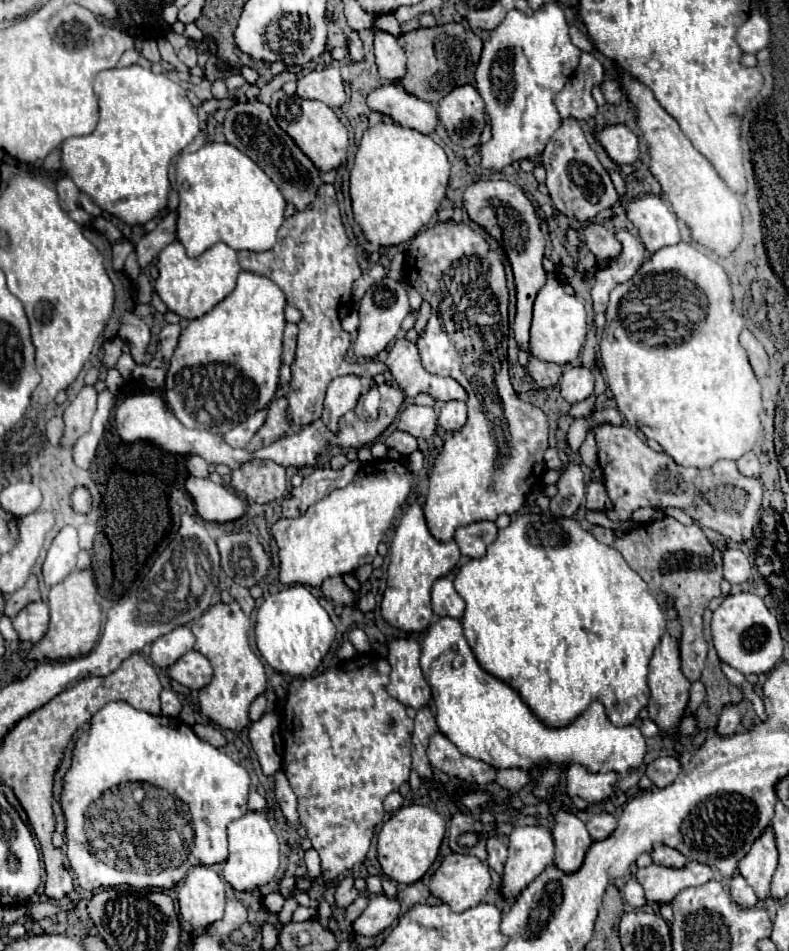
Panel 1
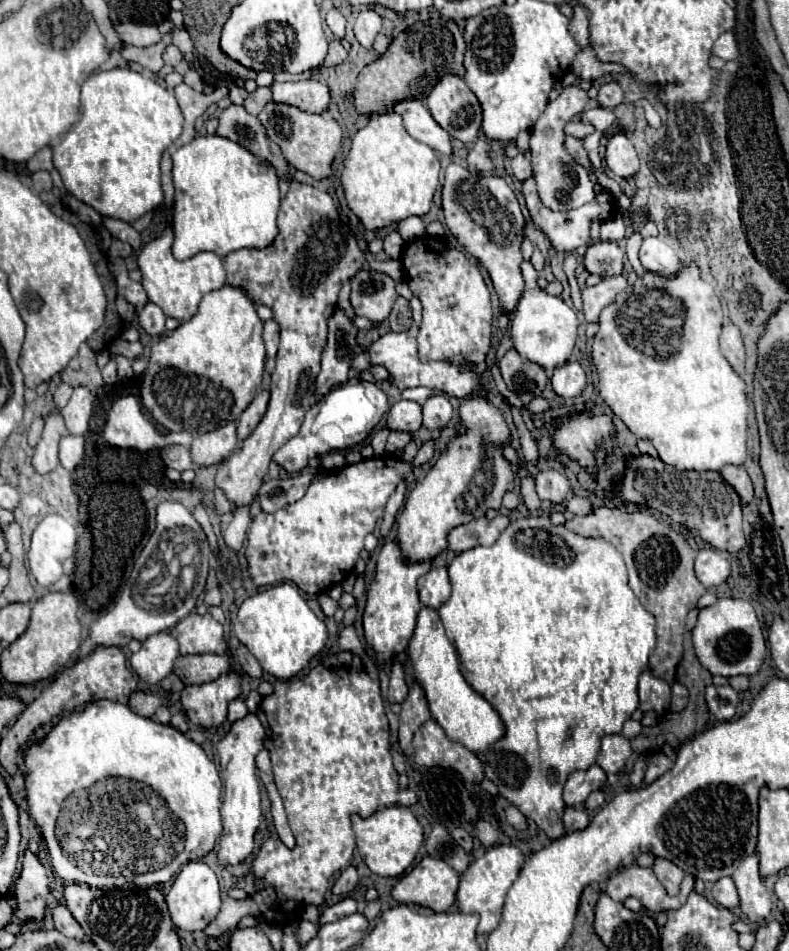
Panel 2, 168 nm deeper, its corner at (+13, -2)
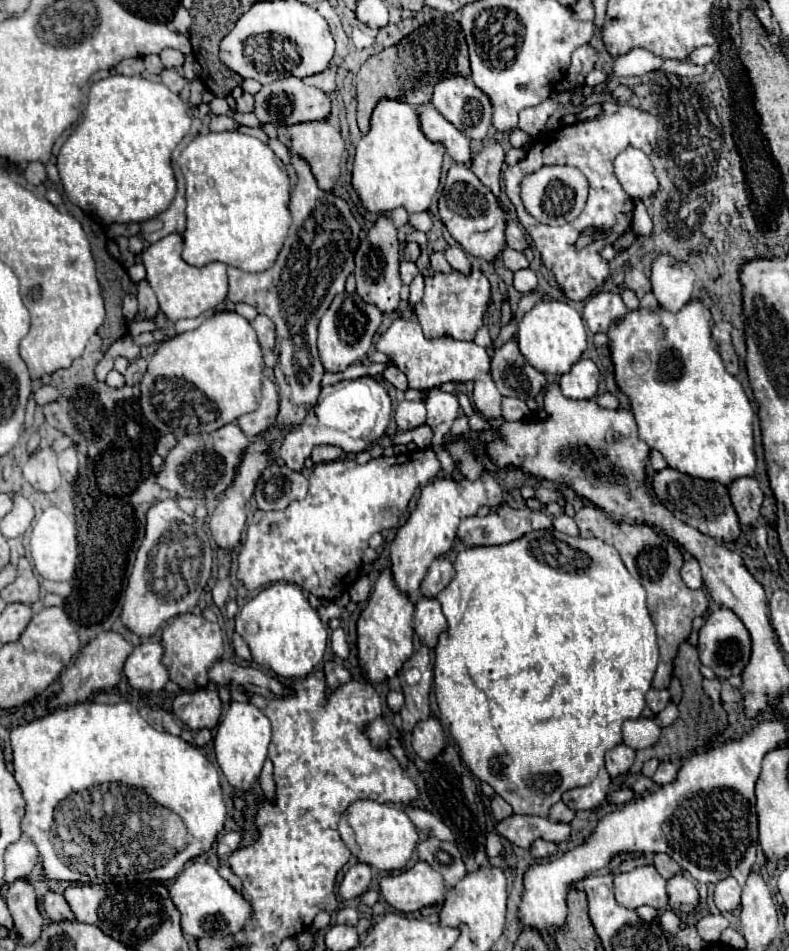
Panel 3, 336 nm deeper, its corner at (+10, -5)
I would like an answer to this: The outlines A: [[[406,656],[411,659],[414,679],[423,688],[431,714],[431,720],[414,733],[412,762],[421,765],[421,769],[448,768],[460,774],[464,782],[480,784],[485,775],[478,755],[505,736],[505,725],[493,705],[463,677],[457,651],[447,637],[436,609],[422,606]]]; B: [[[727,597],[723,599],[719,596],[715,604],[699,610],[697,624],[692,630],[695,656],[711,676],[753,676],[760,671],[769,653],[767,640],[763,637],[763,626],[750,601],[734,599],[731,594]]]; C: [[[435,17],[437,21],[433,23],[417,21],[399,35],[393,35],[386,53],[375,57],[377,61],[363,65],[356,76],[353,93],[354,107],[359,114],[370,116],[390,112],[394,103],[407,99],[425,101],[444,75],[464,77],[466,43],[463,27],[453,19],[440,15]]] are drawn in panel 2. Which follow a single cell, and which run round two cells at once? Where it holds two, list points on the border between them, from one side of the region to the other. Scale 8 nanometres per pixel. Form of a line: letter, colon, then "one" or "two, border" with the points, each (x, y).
A: two, border (431, 720), (434, 720), (440, 726), (449, 739), (459, 742), (477, 756)
B: one
C: one

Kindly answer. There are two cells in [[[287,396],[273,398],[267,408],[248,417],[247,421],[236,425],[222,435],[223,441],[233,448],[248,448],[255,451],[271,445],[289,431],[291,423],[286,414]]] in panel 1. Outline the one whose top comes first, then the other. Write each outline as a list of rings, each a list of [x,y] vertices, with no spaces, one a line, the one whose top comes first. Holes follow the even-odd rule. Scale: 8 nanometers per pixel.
[[[287,396],[273,398],[267,406],[264,424],[256,430],[256,434],[248,442],[248,450],[255,451],[261,447],[271,445],[274,441],[281,439],[289,431],[291,423],[288,422],[286,414],[288,407]]]
[[[267,408],[254,413],[248,417],[247,421],[236,425],[233,429],[229,429],[222,435],[223,441],[233,448],[247,448],[248,442],[256,434],[256,430],[264,424],[265,414],[267,414]]]

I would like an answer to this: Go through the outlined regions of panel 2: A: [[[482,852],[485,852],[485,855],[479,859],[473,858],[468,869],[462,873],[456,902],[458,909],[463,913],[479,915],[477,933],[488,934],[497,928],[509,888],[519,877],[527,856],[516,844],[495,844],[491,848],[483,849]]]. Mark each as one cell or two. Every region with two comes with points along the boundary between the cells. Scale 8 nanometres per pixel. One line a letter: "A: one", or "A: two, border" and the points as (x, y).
A: one

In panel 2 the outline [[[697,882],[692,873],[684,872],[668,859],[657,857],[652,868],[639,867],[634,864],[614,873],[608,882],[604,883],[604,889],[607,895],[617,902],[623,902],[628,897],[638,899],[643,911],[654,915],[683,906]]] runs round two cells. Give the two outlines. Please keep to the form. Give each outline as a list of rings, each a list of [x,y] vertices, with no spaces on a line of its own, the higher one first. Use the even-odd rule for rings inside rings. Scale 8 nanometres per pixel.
[[[661,857],[654,860],[652,870],[669,895],[673,896],[679,893],[686,872],[679,869],[672,861]]]
[[[634,864],[614,873],[608,882],[604,883],[604,889],[607,895],[617,902],[623,902],[628,897],[638,899],[643,911],[654,915],[683,906],[697,882],[692,873],[686,873],[679,893],[671,896],[657,879],[652,868],[639,867]]]

